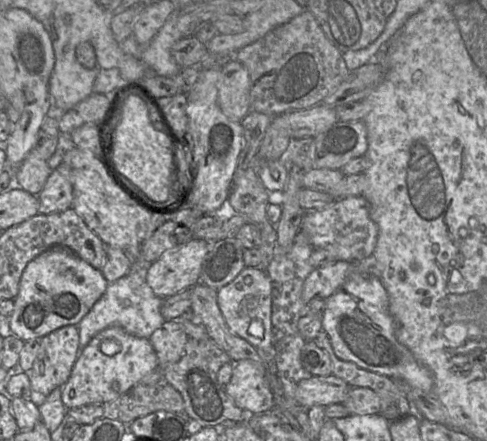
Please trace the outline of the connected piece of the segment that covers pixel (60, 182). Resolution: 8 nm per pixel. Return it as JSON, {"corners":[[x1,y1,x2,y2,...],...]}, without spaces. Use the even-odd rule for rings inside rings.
{"corners":[[62,162,52,170,38,199,41,214,59,213,73,207,74,189,67,164]]}

